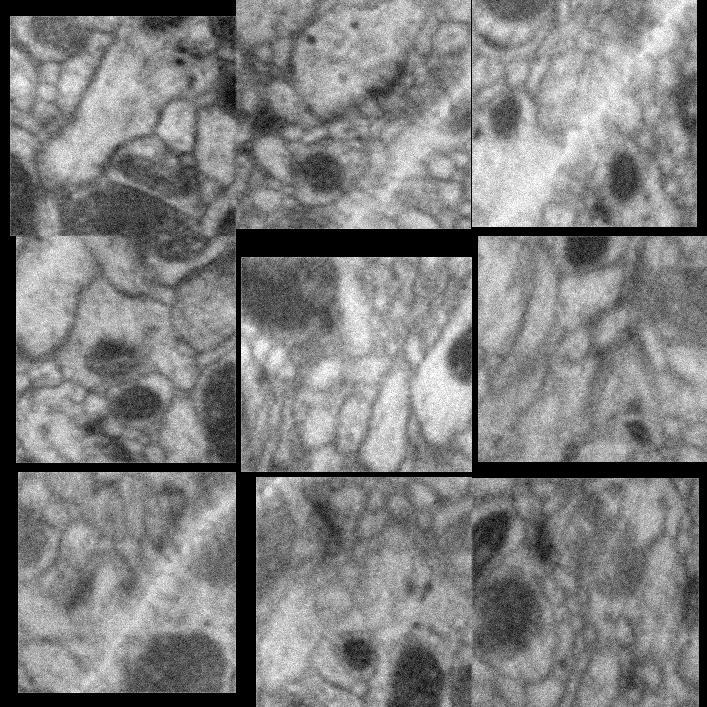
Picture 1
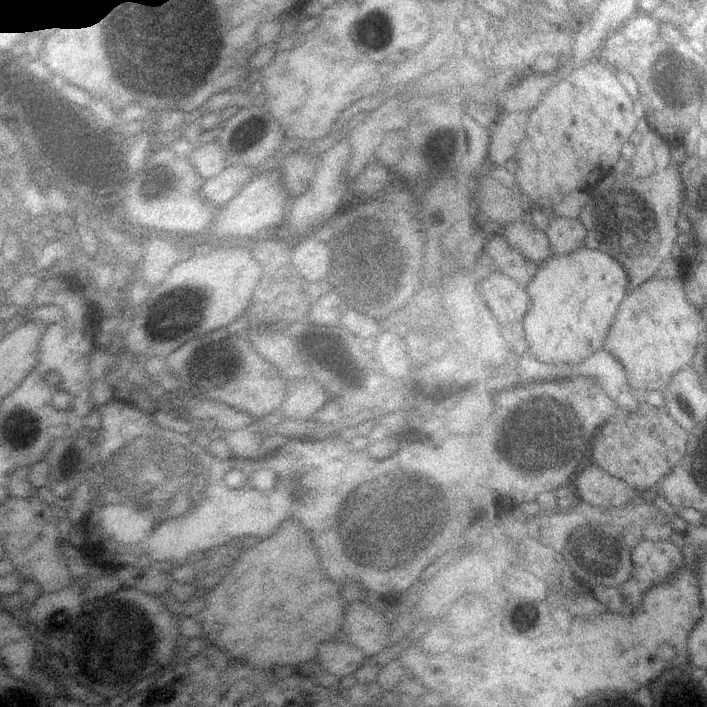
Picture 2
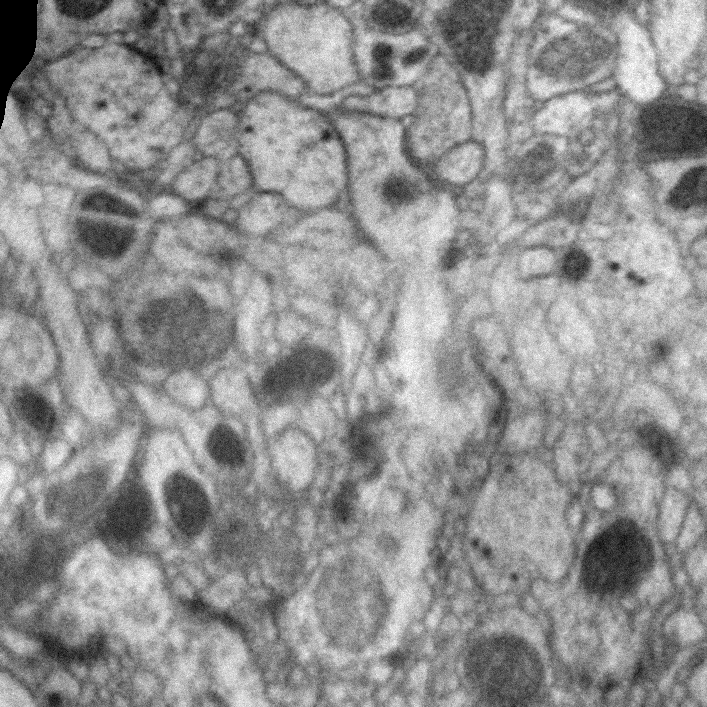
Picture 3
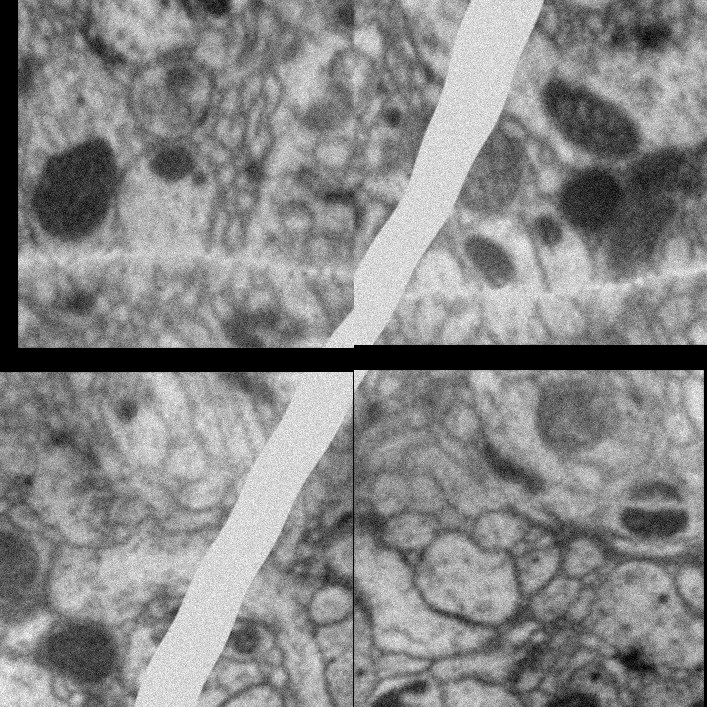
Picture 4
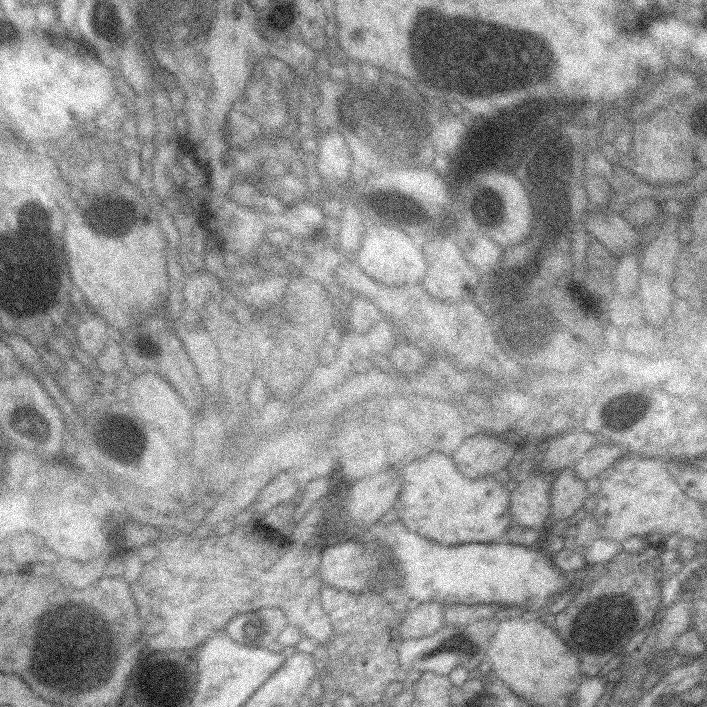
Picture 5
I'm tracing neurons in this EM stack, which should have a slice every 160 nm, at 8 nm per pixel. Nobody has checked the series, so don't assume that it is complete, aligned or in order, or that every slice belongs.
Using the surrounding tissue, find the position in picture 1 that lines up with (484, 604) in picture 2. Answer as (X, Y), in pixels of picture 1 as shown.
(338, 617)

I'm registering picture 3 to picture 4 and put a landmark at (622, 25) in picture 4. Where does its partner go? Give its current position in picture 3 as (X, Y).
(86, 678)

